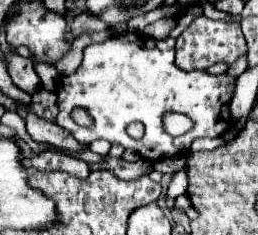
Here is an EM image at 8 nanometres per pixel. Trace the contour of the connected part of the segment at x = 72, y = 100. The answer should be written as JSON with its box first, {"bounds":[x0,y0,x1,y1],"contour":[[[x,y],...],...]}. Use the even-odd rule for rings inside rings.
{"bounds":[55,35,235,163],"contour":[[[113,35],[103,43],[91,43],[85,49],[81,67],[67,77],[61,77],[55,91],[59,97],[57,125],[67,129],[79,143],[91,143],[95,139],[105,139],[109,143],[119,143],[125,149],[137,151],[143,159],[151,163],[187,153],[191,143],[199,137],[221,137],[233,127],[231,99],[235,93],[235,81],[231,75],[211,75],[201,69],[183,71],[175,65],[175,39],[167,37],[163,41],[151,39],[147,35],[127,37]],[[73,109],[85,109],[93,123],[89,127],[77,125],[71,117]],[[183,113],[195,121],[193,131],[183,137],[171,137],[165,131],[163,115]],[[141,121],[145,127],[143,139],[131,139],[125,131],[127,123]]]}

